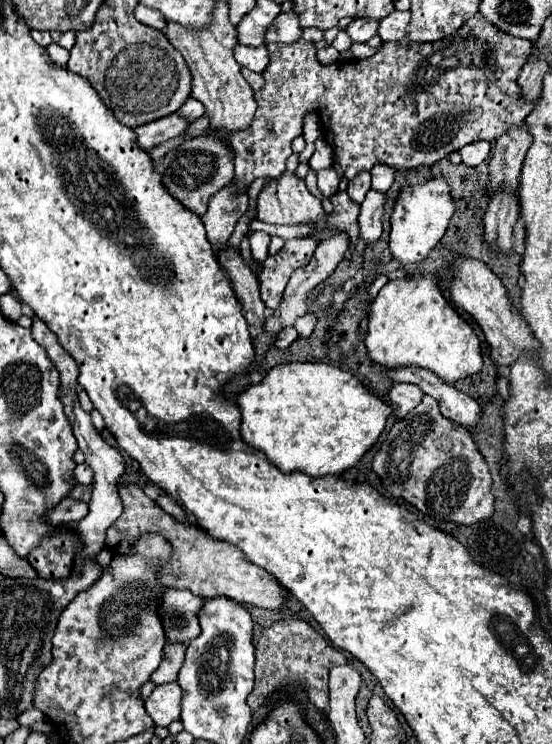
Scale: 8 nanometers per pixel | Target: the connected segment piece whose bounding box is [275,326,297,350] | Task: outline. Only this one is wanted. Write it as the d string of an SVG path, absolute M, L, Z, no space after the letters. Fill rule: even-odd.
M289 326L289 328L285 328L281 334L279 334L279 338L277 338L277 342L275 342L275 346L279 348L279 350L285 350L293 340L297 338L297 334L295 334L295 328L293 326Z

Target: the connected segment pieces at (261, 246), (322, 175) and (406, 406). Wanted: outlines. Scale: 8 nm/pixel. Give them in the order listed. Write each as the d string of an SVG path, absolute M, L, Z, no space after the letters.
M253 232L249 236L249 242L251 242L251 254L255 260L265 260L269 256L269 240L271 236L267 232Z
M325 168L317 172L317 188L323 192L325 198L331 198L337 192L337 186L339 186L339 176L335 168Z
M395 384L389 392L391 404L395 404L395 418L401 420L407 412L411 412L423 398L423 392L411 384Z

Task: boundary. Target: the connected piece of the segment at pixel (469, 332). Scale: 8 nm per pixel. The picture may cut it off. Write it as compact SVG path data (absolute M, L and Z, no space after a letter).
M433 276L389 280L371 302L367 322L367 358L385 370L425 368L447 384L481 370L481 346L473 328L445 300Z

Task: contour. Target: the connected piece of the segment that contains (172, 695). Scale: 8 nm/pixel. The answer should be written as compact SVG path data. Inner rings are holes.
M177 682L157 686L151 696L145 700L145 710L157 726L169 726L173 720L179 720L181 712L181 690Z

